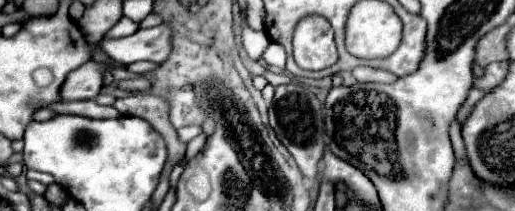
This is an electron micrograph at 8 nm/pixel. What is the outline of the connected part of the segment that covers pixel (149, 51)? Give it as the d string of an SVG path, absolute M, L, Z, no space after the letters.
M162 23L158 27L150 27L150 29L140 29L134 35L128 37L120 37L120 39L102 39L100 47L118 63L136 63L136 61L156 61L156 63L164 63L170 57L170 51L174 49L172 43L172 31L168 23Z

